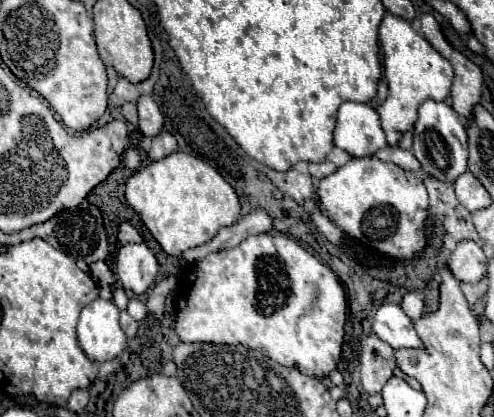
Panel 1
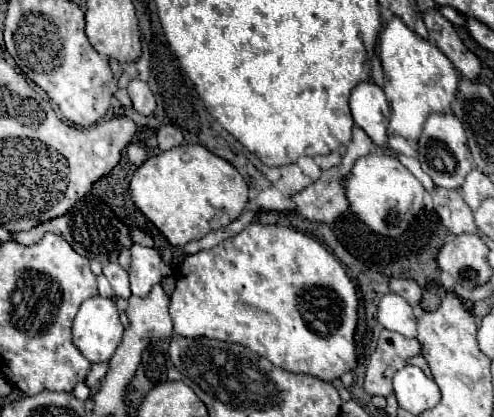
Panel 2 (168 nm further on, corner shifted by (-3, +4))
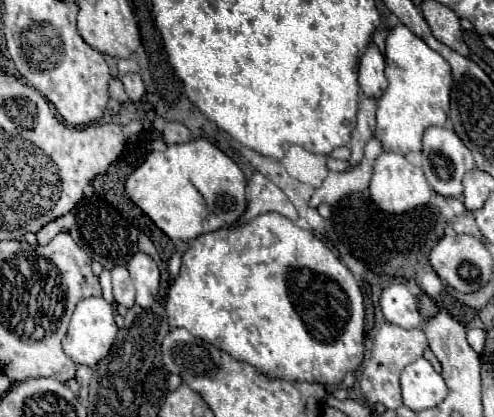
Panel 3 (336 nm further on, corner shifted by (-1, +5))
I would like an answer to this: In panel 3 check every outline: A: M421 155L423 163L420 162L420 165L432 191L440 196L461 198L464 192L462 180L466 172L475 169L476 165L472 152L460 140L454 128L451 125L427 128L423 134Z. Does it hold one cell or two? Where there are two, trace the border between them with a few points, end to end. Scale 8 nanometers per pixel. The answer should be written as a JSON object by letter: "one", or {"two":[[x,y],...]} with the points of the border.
{"A":"one"}

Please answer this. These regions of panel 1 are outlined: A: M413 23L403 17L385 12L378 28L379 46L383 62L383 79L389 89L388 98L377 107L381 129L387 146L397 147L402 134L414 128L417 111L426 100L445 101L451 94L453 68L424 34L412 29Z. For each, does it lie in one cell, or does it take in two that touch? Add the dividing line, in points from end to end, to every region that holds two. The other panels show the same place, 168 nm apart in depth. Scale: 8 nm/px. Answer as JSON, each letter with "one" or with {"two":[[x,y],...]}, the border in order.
{"A":"one"}

